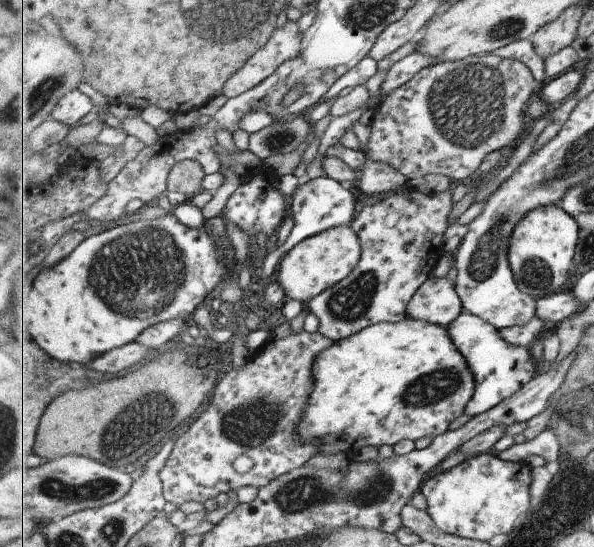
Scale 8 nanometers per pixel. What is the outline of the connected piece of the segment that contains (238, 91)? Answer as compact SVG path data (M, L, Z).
M290 22L277 29L269 39L266 47L253 55L245 66L235 73L224 86L223 95L228 99L238 97L257 85L288 60L300 53L303 33L298 31L298 23Z

